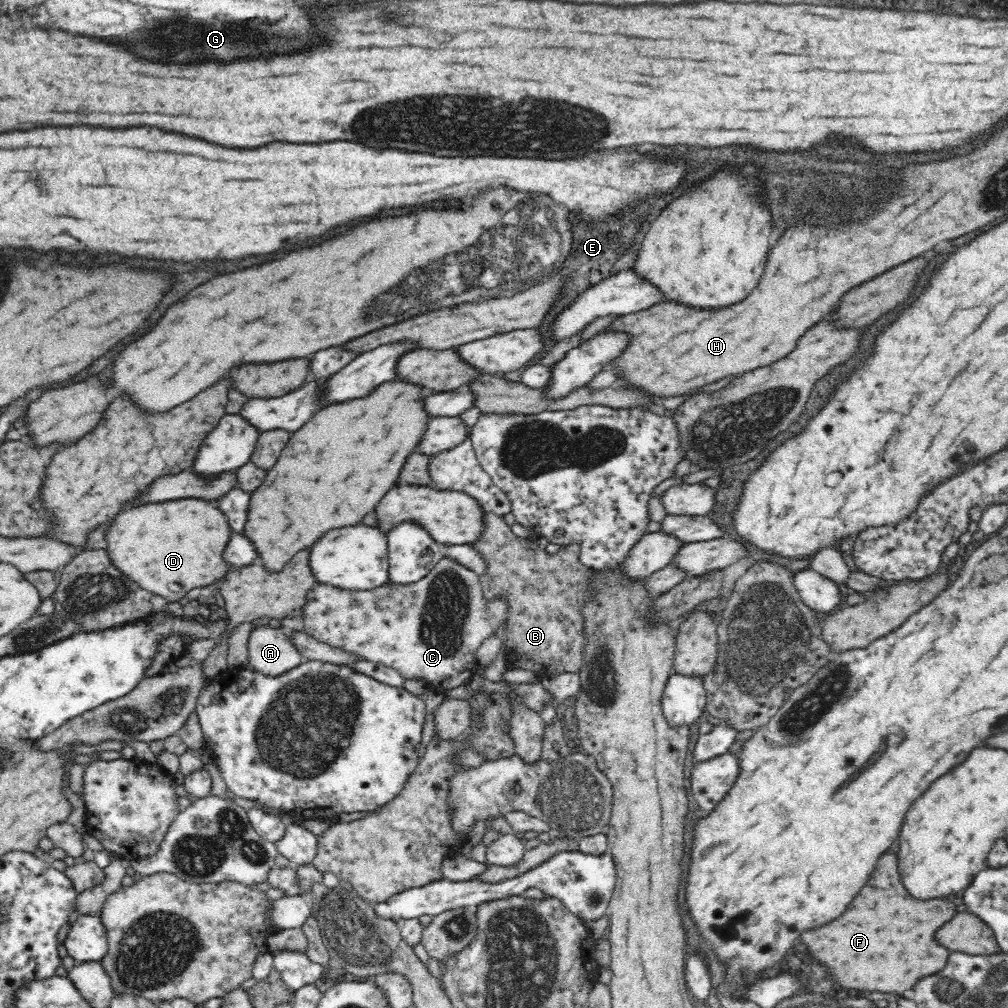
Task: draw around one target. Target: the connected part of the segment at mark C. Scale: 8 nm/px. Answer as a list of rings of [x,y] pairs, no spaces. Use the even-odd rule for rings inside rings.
[[[443,556],[436,563],[436,566],[430,570],[428,576],[416,582],[416,584],[410,584],[410,586],[390,586],[387,584],[370,592],[346,592],[338,588],[317,584],[314,590],[308,594],[308,604],[304,606],[303,618],[301,621],[305,624],[303,626],[304,630],[318,641],[328,644],[333,648],[340,648],[348,652],[349,655],[356,655],[356,658],[380,663],[384,666],[393,668],[400,673],[400,676],[402,676],[404,680],[421,680],[431,685],[433,690],[444,693],[447,690],[452,690],[453,688],[458,688],[458,686],[462,684],[468,683],[469,678],[476,673],[475,670],[478,668],[476,654],[479,647],[484,643],[484,640],[487,640],[491,634],[494,634],[496,630],[500,628],[502,622],[506,622],[507,620],[506,616],[502,614],[502,606],[500,606],[500,604],[490,604],[490,601],[484,599],[481,584],[482,579],[477,576],[476,573],[470,571],[470,569],[466,567],[462,567],[462,565],[458,564],[456,561]]]

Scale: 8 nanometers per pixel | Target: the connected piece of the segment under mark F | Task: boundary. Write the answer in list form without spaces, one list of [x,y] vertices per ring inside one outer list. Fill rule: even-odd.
[[[884,854],[878,860],[878,866],[864,886],[860,894],[852,900],[844,916],[834,920],[832,924],[826,924],[824,928],[808,930],[802,934],[802,942],[814,954],[818,962],[824,962],[824,966],[830,972],[830,978],[840,986],[840,988],[852,988],[852,990],[868,990],[868,992],[888,992],[888,994],[902,994],[906,990],[912,990],[914,984],[930,974],[936,974],[940,968],[944,968],[948,960],[948,950],[940,946],[934,940],[936,930],[952,920],[956,914],[956,906],[950,900],[914,900],[908,896],[906,888],[900,882],[898,866],[896,866],[896,856],[894,854]]]

